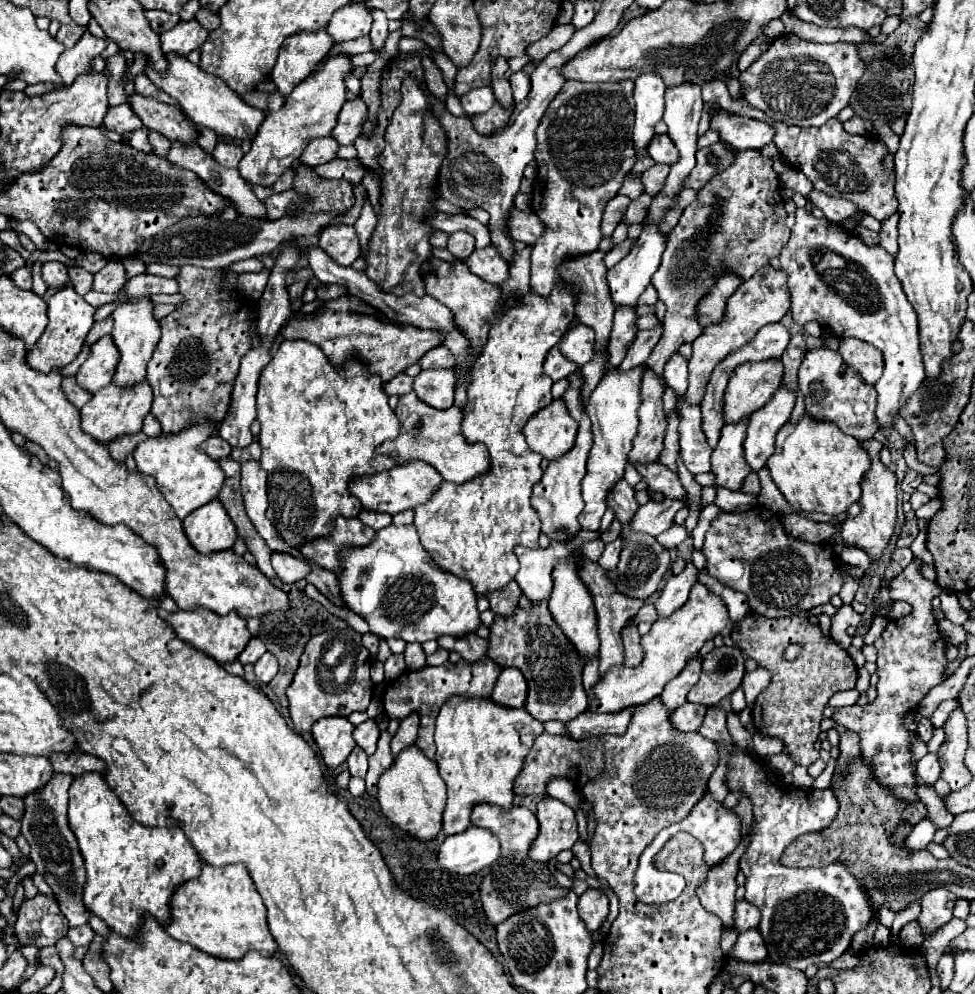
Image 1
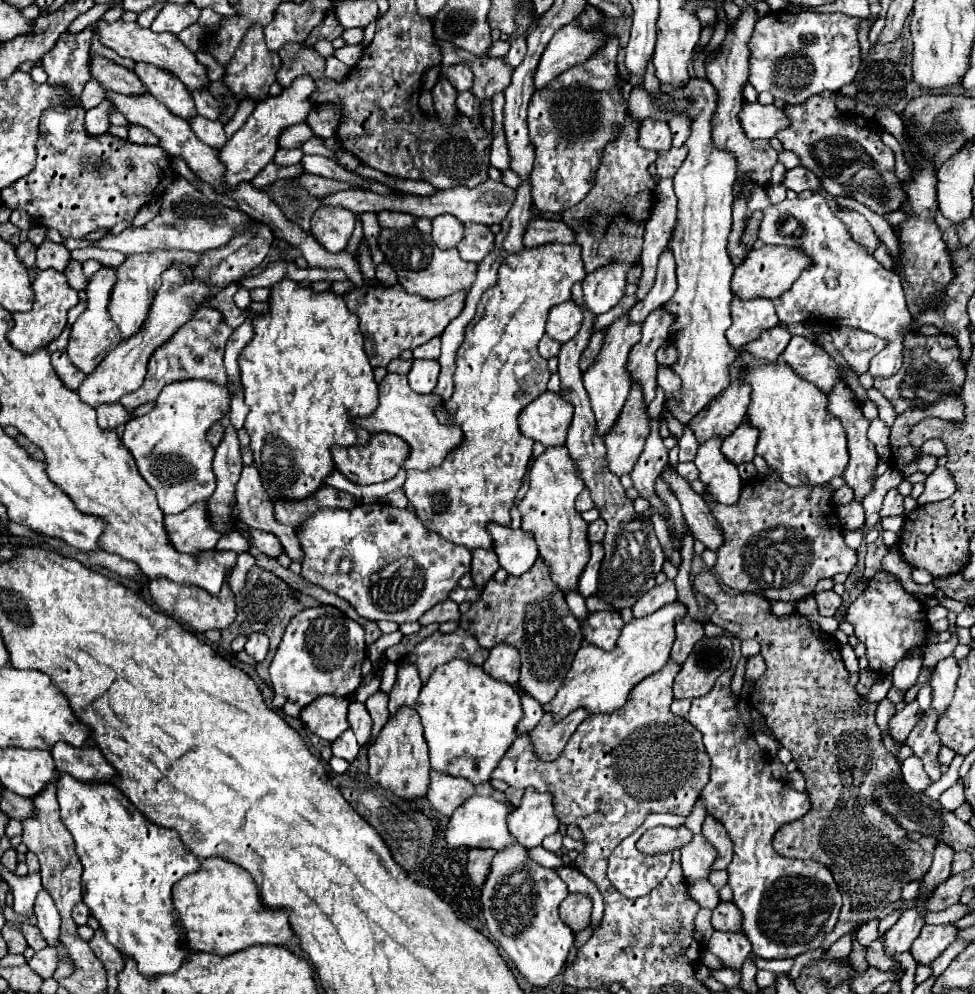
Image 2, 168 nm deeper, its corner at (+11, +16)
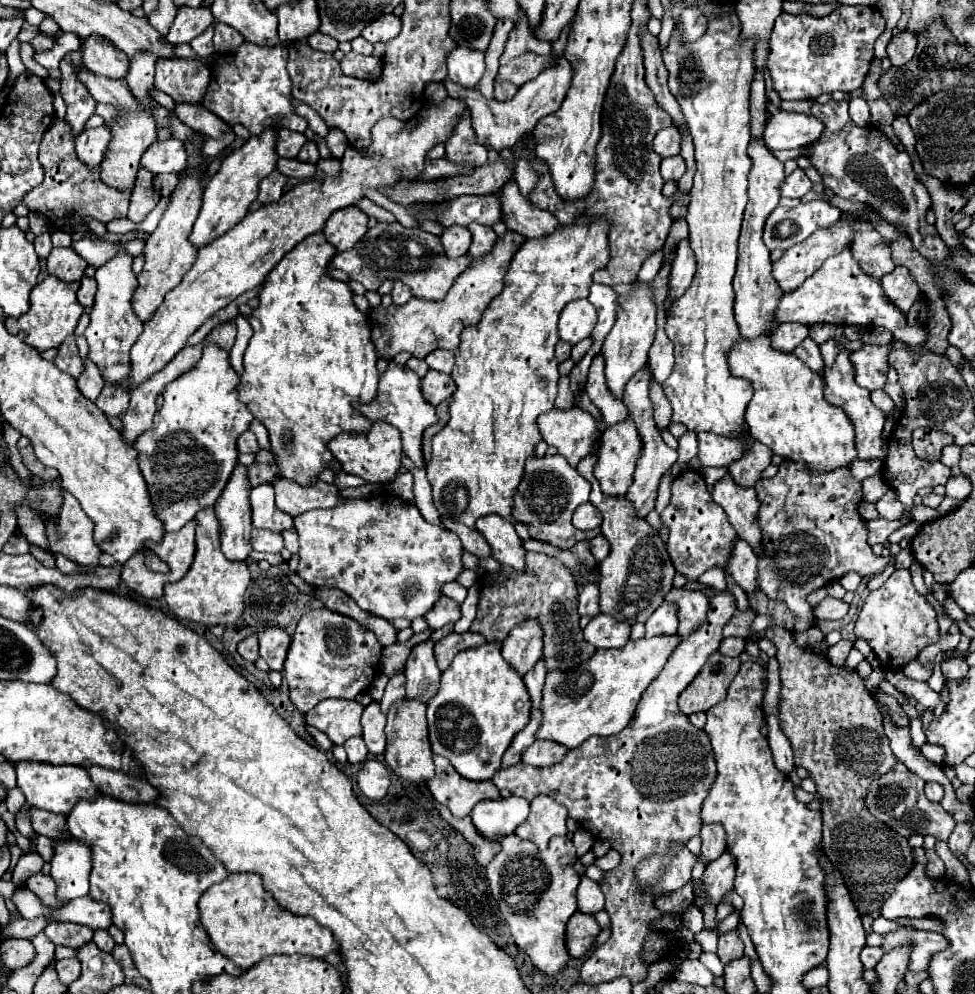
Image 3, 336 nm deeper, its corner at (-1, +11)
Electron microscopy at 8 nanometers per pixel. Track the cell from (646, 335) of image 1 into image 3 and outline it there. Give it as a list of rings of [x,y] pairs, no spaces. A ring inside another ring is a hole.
[[[682,239],[676,245],[676,257],[672,261],[672,273],[670,273],[668,295],[670,295],[672,301],[680,299],[688,291],[688,287],[692,283],[692,277],[694,277],[694,271],[696,271],[694,253],[688,245],[688,239]]]

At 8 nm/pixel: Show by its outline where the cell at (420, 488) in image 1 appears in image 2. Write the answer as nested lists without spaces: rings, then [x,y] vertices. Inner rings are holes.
[[[386,432],[370,434],[370,440],[366,446],[332,448],[332,460],[336,470],[340,470],[354,484],[376,484],[376,482],[386,482],[394,478],[402,468],[404,458],[408,458],[408,444],[404,444],[404,440],[400,440],[398,436],[386,434]]]

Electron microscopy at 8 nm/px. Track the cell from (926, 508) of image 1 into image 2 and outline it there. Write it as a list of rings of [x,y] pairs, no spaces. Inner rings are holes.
[[[936,468],[928,480],[922,496],[918,498],[918,504],[928,504],[928,502],[938,502],[944,498],[950,498],[954,494],[956,482],[952,480],[952,474],[946,468]]]

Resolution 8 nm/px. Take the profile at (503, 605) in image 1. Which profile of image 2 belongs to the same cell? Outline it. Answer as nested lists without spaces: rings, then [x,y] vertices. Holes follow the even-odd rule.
[[[478,548],[476,552],[472,552],[472,580],[476,584],[476,588],[484,588],[484,584],[494,576],[494,572],[500,568],[498,564],[498,556],[494,554],[494,550],[482,550]]]

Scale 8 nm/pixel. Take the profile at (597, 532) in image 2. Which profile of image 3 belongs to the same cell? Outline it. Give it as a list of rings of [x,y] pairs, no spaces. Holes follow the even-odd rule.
[[[598,535],[598,537],[594,537],[594,539],[590,541],[590,551],[592,551],[592,555],[594,555],[598,561],[602,561],[602,559],[608,557],[608,553],[610,553],[610,543],[606,541],[604,535]]]

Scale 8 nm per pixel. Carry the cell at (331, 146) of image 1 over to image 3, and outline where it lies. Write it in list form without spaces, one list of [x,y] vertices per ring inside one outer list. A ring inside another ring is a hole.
[[[290,129],[278,131],[278,155],[280,157],[294,159],[306,143],[308,143],[308,139],[306,139],[304,133],[296,133],[296,131],[290,131]]]

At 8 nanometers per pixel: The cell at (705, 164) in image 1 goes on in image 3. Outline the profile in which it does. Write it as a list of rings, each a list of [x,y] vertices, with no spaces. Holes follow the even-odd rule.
[[[676,155],[676,157],[666,157],[666,159],[662,159],[660,173],[662,173],[664,181],[668,181],[668,179],[678,181],[678,179],[686,173],[686,161],[684,161],[680,155]]]

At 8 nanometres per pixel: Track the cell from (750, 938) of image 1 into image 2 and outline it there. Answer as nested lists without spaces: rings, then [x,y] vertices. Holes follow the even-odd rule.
[[[714,932],[706,948],[724,964],[724,968],[740,970],[750,954],[750,942],[742,932]]]

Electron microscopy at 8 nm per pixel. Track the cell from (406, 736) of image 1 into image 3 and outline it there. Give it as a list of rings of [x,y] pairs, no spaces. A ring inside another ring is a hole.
[[[424,641],[412,649],[406,661],[404,675],[406,675],[408,699],[418,699],[422,703],[428,703],[430,697],[434,697],[434,693],[438,691],[442,673],[432,653],[432,641]]]

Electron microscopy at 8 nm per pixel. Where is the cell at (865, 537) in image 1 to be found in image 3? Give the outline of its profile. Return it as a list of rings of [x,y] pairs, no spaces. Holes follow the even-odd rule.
[[[826,341],[820,345],[822,351],[822,359],[824,359],[824,381],[826,381],[826,389],[824,389],[824,397],[828,399],[830,405],[840,407],[848,419],[852,421],[854,429],[856,429],[856,449],[858,449],[858,459],[880,459],[882,463],[886,463],[886,455],[888,455],[888,443],[880,437],[882,427],[884,427],[884,415],[880,409],[876,409],[870,401],[870,391],[862,389],[860,385],[856,385],[854,381],[854,365],[850,363],[848,355],[850,351],[842,349],[836,345],[836,341]]]

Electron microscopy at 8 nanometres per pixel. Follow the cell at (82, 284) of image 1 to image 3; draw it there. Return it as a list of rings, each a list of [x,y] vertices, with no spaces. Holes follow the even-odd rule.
[[[82,277],[80,281],[80,289],[78,289],[78,301],[82,307],[92,307],[94,303],[94,295],[96,295],[96,281],[94,277]]]

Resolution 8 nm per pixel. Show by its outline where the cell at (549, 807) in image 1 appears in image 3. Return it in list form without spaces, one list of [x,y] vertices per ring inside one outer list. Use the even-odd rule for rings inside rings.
[[[538,795],[530,803],[530,815],[524,825],[516,829],[516,835],[520,839],[536,843],[538,849],[546,849],[548,841],[556,835],[564,837],[568,833],[566,829],[566,809],[564,805],[556,803],[548,795]]]

